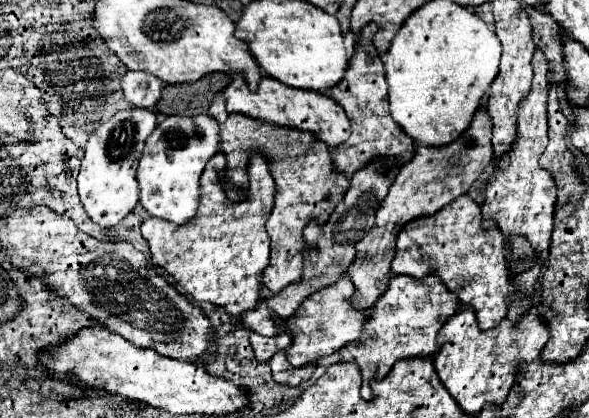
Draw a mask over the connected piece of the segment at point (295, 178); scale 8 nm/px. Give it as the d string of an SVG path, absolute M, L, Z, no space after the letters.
M217 95L209 107L209 113L219 121L221 127L221 145L219 151L227 157L227 179L229 185L225 185L227 195L231 199L231 159L239 159L237 151L259 151L267 155L271 161L271 175L277 185L275 193L275 205L269 215L269 237L271 237L271 261L267 269L263 271L263 285L279 293L291 283L297 283L303 275L303 263L305 259L315 259L313 251L305 245L303 229L309 221L317 221L319 225L325 225L329 215L335 211L339 199L343 199L349 181L347 177L337 171L331 163L329 149L323 141L315 139L313 133L291 129L291 127L279 127L273 123L265 123L261 119L253 119L243 113L227 113L223 109L223 97Z

